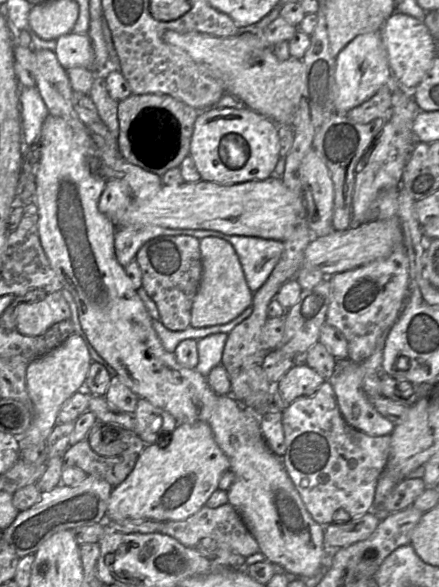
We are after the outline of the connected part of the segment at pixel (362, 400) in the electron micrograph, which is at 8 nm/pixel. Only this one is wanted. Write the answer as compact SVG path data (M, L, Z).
M387 333L378 340L373 354L361 363L351 362L342 370L338 370L328 381L331 384L339 411L345 421L353 428L371 436L390 435L395 424L383 417L372 405L369 397L362 388L363 377L368 371L381 370L383 361L383 350Z

